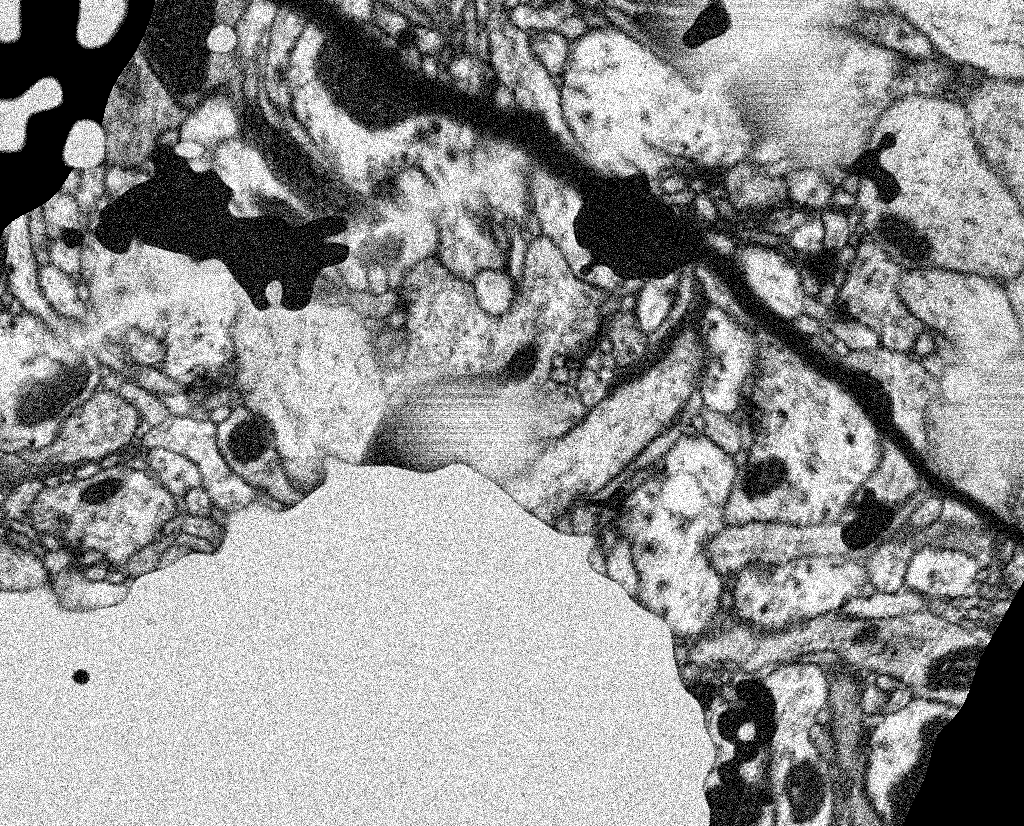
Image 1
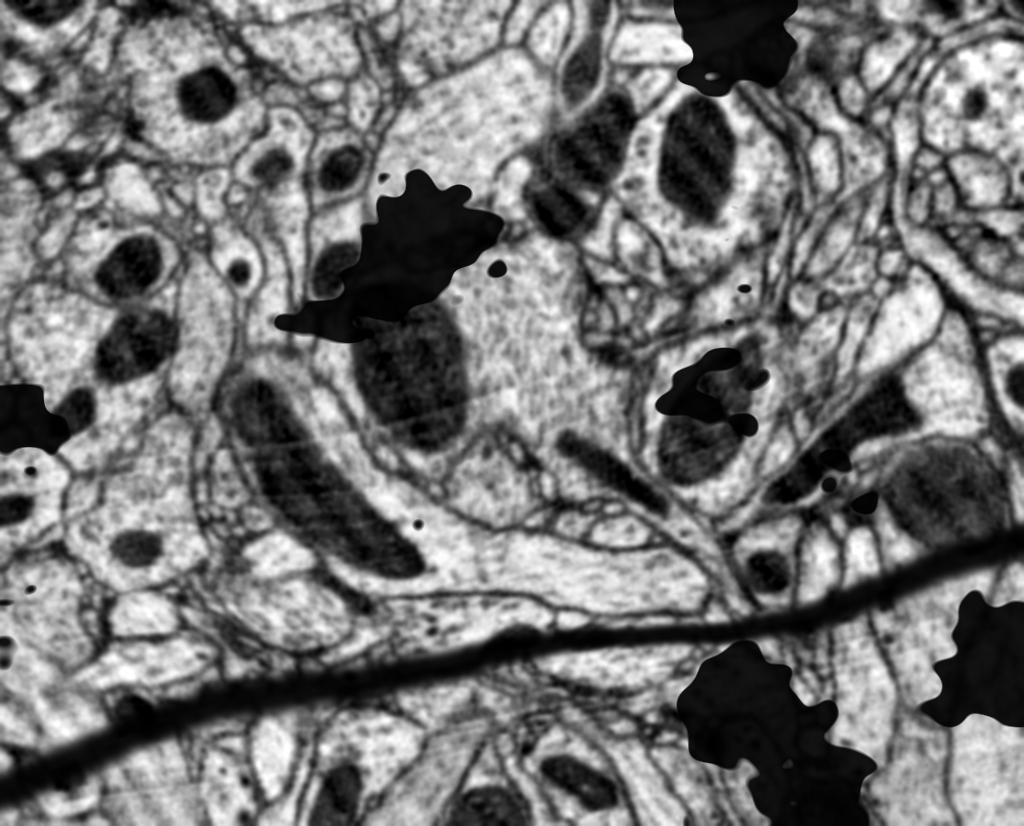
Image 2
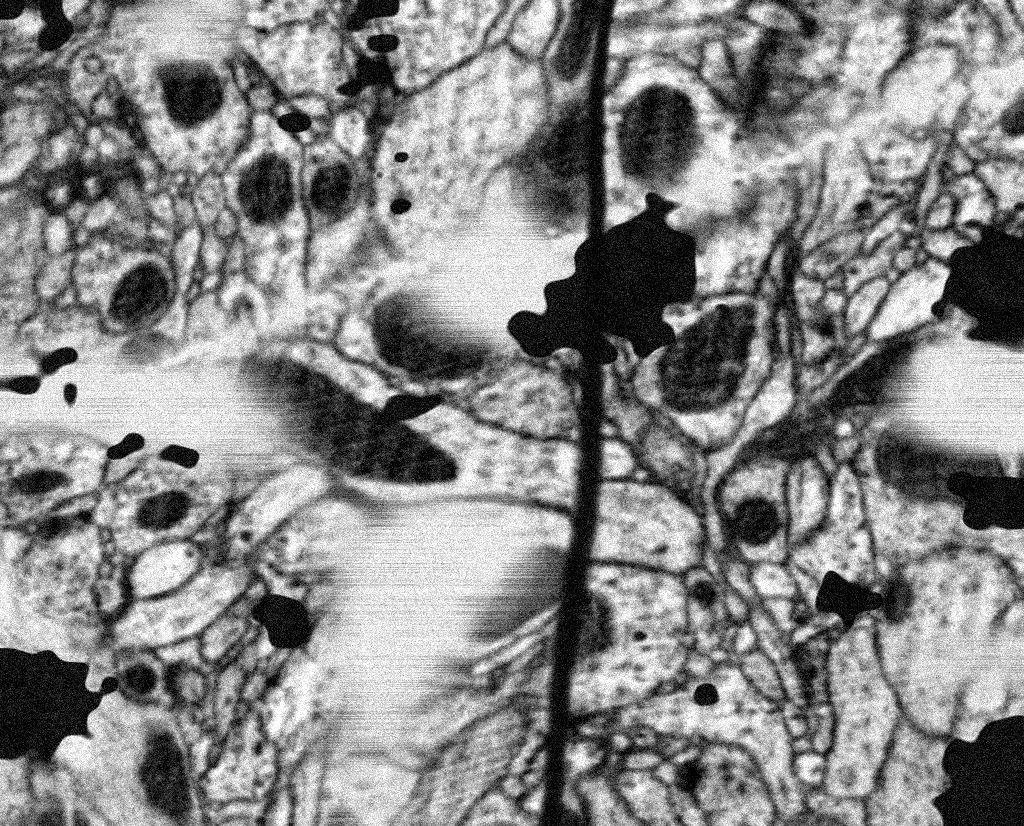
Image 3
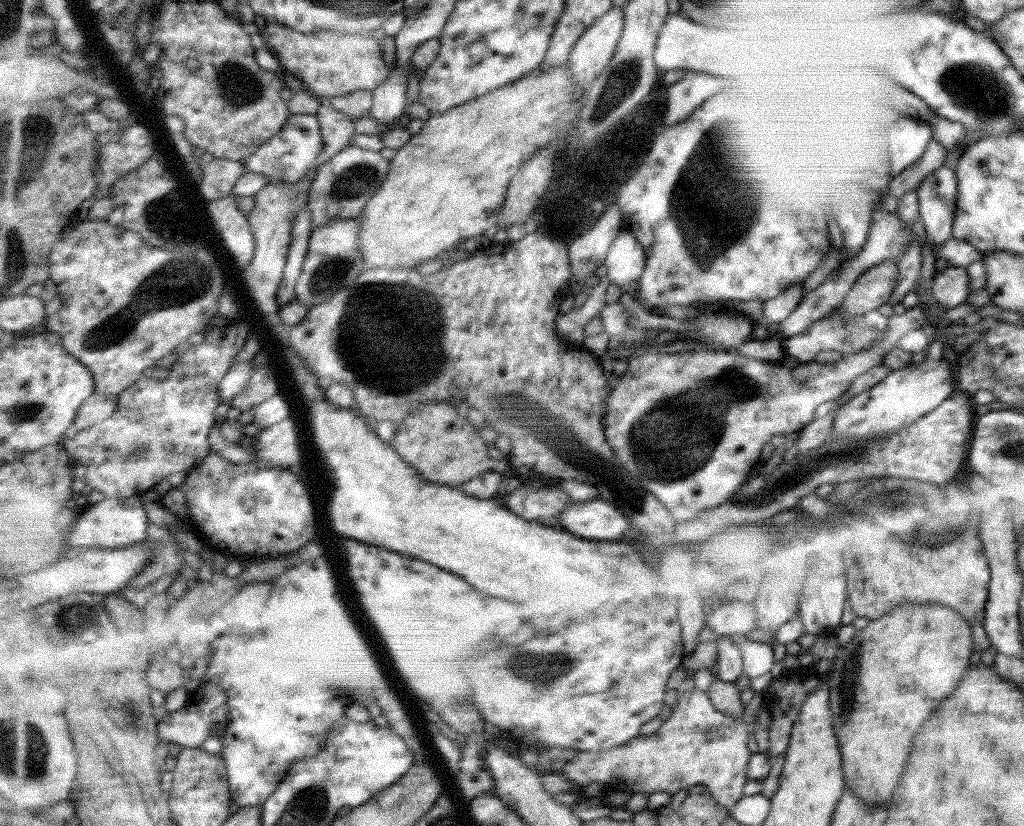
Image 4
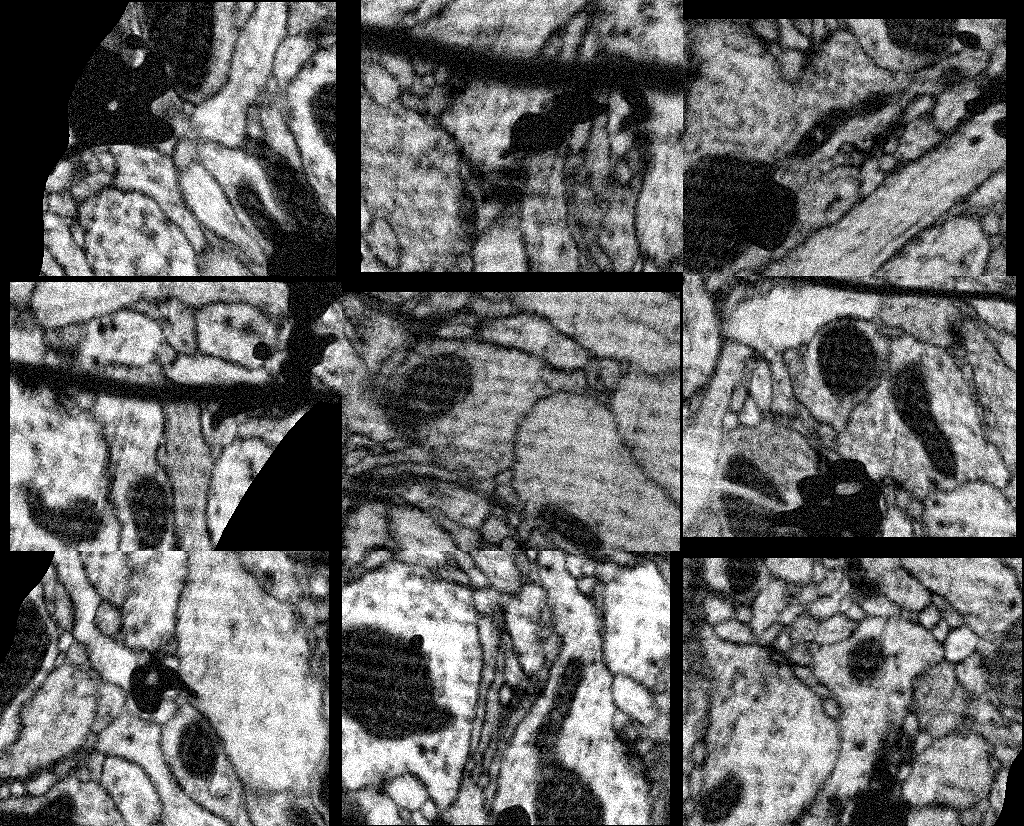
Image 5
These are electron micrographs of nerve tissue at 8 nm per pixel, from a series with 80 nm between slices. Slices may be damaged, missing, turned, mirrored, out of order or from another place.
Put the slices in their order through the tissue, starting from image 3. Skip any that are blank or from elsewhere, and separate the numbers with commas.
3, 2, 4, 5, 1

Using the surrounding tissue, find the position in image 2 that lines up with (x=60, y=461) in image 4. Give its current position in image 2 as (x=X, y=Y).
(x=58, y=556)

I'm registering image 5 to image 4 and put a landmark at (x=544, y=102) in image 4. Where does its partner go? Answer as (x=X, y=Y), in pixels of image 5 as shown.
(x=230, y=262)

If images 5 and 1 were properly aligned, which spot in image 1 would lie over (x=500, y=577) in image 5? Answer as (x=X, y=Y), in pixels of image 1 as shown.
(x=446, y=34)

